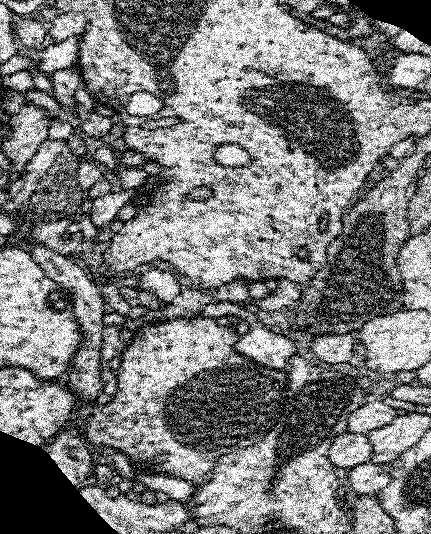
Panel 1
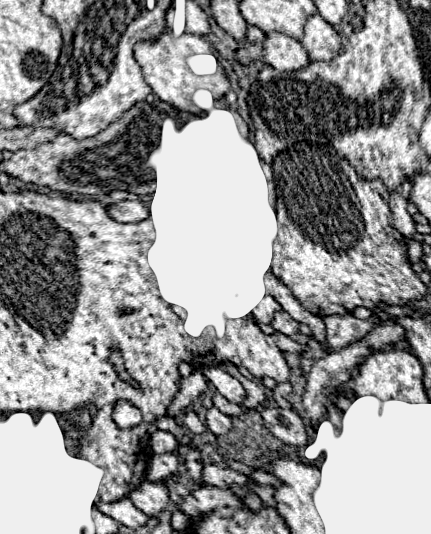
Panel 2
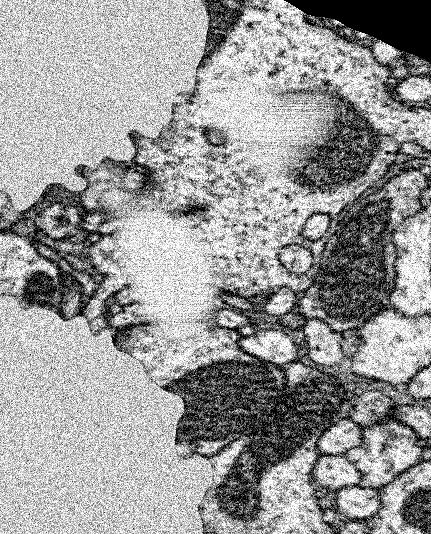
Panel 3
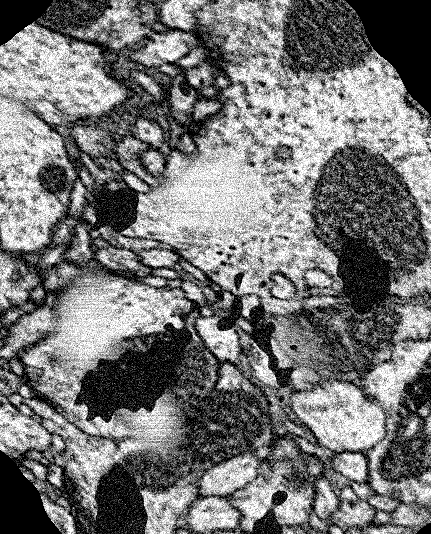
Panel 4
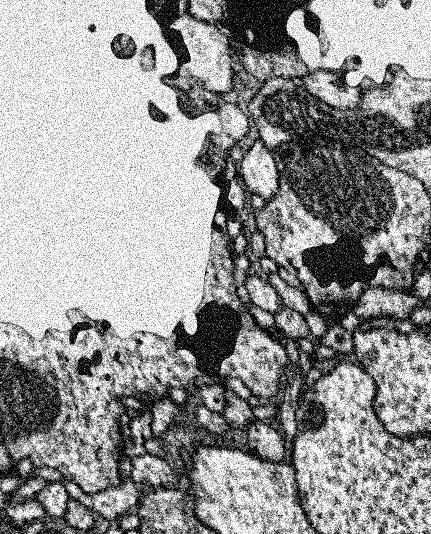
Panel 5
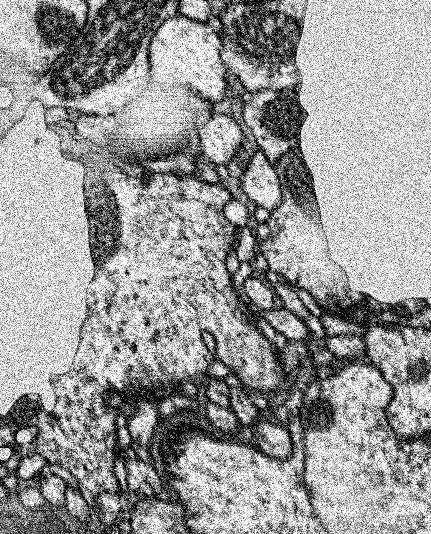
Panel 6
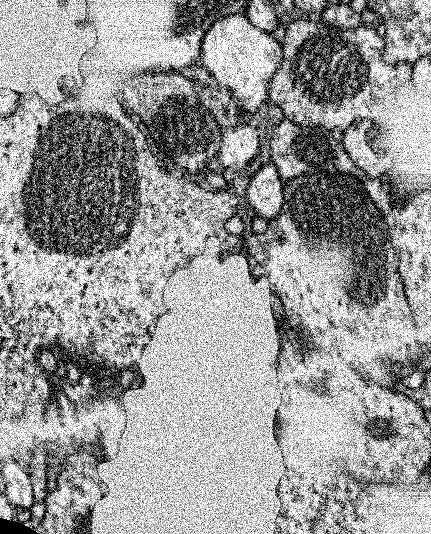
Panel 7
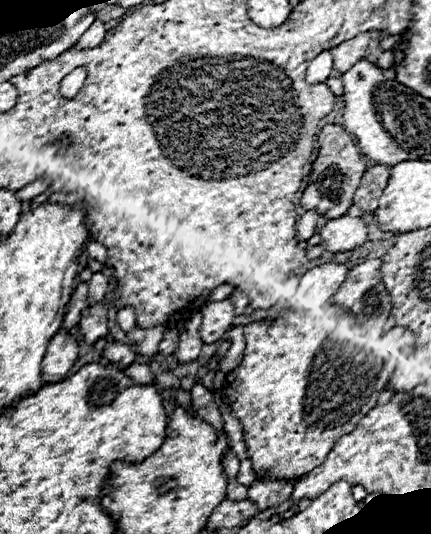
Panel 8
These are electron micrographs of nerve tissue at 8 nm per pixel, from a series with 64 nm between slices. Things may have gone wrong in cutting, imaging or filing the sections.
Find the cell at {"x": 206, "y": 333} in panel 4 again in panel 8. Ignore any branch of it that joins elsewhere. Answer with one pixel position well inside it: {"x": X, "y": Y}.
{"x": 316, "y": 288}

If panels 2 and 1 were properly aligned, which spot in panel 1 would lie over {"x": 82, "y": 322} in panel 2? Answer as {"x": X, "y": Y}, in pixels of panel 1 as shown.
{"x": 247, "y": 123}

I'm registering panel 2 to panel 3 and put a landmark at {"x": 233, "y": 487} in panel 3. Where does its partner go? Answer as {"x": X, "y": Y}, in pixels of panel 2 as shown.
{"x": 382, "y": 113}

